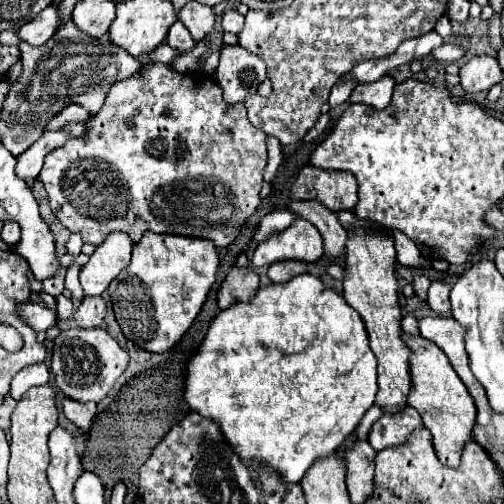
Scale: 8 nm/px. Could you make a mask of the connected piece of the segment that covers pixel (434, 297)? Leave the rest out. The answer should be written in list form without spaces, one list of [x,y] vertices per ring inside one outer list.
[[[432,281],[428,289],[428,301],[432,311],[436,313],[448,313],[450,311],[450,287],[440,281]]]

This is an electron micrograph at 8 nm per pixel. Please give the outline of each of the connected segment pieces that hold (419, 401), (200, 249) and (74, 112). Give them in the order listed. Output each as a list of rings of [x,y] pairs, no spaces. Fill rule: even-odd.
[[[402,331],[402,341],[412,351],[408,361],[412,385],[406,403],[420,413],[424,427],[432,433],[432,445],[436,457],[444,465],[458,467],[462,455],[462,443],[466,443],[466,439],[472,439],[470,429],[474,427],[474,419],[476,419],[474,401],[470,399],[470,393],[466,391],[464,383],[460,381],[460,377],[456,375],[446,355],[440,351],[440,347],[436,347],[428,339],[422,339],[420,335],[408,335],[404,331]]]
[[[148,231],[140,243],[134,245],[128,267],[122,269],[122,275],[108,287],[114,317],[126,339],[150,353],[172,349],[200,313],[216,281],[218,263],[220,259],[214,243],[206,239],[156,235]]]
[[[72,103],[46,125],[46,131],[56,131],[58,127],[62,127],[62,123],[70,123],[70,119],[88,119],[88,117],[90,117],[90,113],[84,107]]]

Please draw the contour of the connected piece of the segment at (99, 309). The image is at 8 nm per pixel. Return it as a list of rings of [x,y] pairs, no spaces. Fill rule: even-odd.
[[[100,295],[84,297],[78,311],[74,313],[74,323],[82,329],[100,327],[100,323],[104,321],[104,315],[106,315],[106,305]]]

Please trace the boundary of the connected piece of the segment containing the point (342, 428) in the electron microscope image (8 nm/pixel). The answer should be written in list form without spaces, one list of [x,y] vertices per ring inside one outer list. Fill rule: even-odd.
[[[308,273],[294,277],[292,281],[288,281],[284,285],[272,283],[268,287],[262,287],[262,289],[258,289],[256,297],[250,303],[234,303],[230,309],[220,311],[212,319],[210,329],[208,329],[202,345],[190,359],[188,371],[186,371],[186,403],[188,403],[188,407],[198,411],[202,417],[214,419],[214,423],[220,425],[220,431],[224,433],[228,443],[234,447],[234,451],[238,451],[238,455],[242,455],[242,459],[246,459],[246,461],[252,459],[252,461],[260,461],[260,463],[274,467],[288,483],[300,483],[300,479],[306,475],[306,471],[312,467],[312,463],[316,459],[334,453],[350,437],[350,433],[358,427],[364,413],[374,405],[376,393],[378,393],[376,359],[368,347],[368,333],[366,333],[366,327],[364,327],[358,311],[350,309],[350,305],[342,299],[342,295],[334,293],[318,277],[308,275]]]

